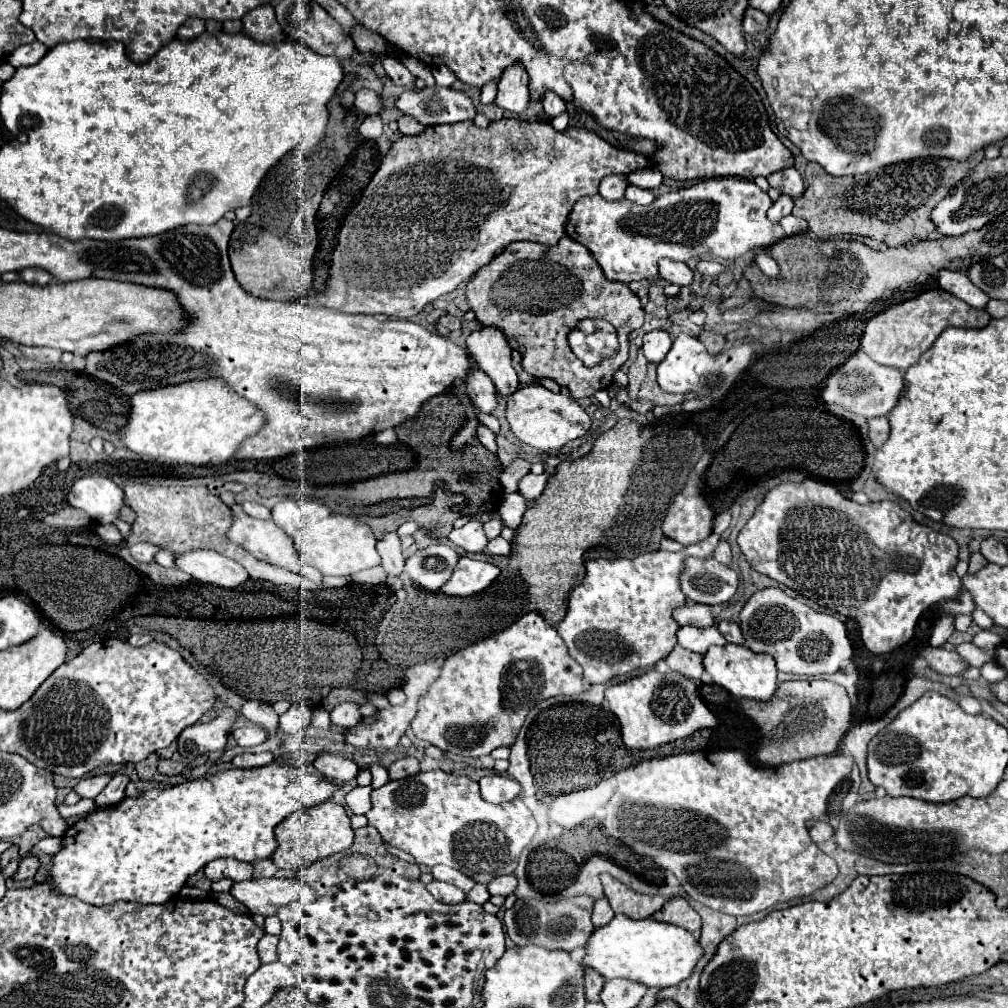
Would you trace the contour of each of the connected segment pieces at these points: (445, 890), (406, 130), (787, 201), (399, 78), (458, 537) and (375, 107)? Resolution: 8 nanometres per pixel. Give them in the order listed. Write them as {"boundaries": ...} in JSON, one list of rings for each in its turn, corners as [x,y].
{"boundaries":[[[[432,881],[426,885],[426,889],[432,893],[434,899],[442,903],[462,903],[466,899],[464,891],[460,891],[458,887],[452,887],[450,883],[442,883],[442,881]]],[[[402,115],[398,119],[398,123],[400,123],[400,132],[404,133],[404,135],[418,135],[418,133],[428,129],[428,125],[422,125],[422,123],[418,123],[416,119],[412,119],[408,115]]],[[[780,195],[780,199],[768,209],[768,219],[770,219],[772,223],[778,223],[782,217],[790,215],[792,207],[794,207],[794,199],[788,197],[788,195]]],[[[372,53],[374,59],[378,59],[382,63],[382,67],[386,69],[388,77],[400,85],[400,87],[412,87],[414,85],[414,75],[396,59],[396,57],[390,57],[390,55],[384,55],[384,53]]],[[[474,519],[468,521],[460,529],[452,529],[452,533],[448,535],[448,539],[454,545],[462,547],[464,551],[468,551],[468,553],[480,553],[480,551],[484,551],[486,543],[488,543],[488,539],[484,535],[484,529],[482,529],[482,523],[474,521]]],[[[362,89],[362,91],[356,93],[354,107],[356,107],[358,111],[362,111],[364,115],[374,115],[374,113],[382,113],[382,111],[384,111],[382,99],[378,97],[378,93],[374,93],[374,91],[370,91],[370,89]]]]}

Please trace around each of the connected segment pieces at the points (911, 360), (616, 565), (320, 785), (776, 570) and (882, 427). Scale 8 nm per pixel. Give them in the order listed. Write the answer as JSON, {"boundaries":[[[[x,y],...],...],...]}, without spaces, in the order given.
{"boundaries":[[[[932,289],[922,293],[916,299],[910,299],[906,303],[900,303],[896,307],[890,307],[874,315],[866,323],[866,329],[862,335],[862,351],[880,365],[906,371],[910,365],[914,365],[920,359],[920,355],[938,339],[938,335],[946,327],[974,329],[974,327],[988,325],[988,321],[990,321],[990,315],[984,309],[974,309],[948,291]]],[[[712,533],[706,541],[678,553],[652,551],[634,559],[594,559],[586,563],[586,577],[570,593],[568,613],[556,629],[570,655],[582,665],[588,683],[608,683],[612,677],[638,667],[652,667],[672,651],[678,631],[672,611],[686,603],[678,585],[682,561],[690,555],[710,557],[718,541],[720,535]]],[[[270,763],[270,765],[254,767],[254,769],[224,769],[224,771],[216,773],[216,775],[210,775],[210,777],[204,777],[204,779],[196,779],[196,781],[186,781],[182,785],[174,785],[174,787],[164,789],[164,791],[150,789],[150,791],[142,793],[138,799],[124,799],[116,807],[100,809],[100,811],[88,815],[84,821],[78,821],[70,831],[66,831],[66,835],[64,835],[64,849],[54,855],[54,867],[52,867],[50,883],[56,885],[64,895],[78,897],[78,899],[82,899],[86,903],[92,903],[92,905],[108,905],[108,903],[114,903],[114,901],[120,901],[120,899],[124,899],[124,901],[138,901],[138,903],[166,903],[170,897],[180,893],[180,889],[184,887],[184,883],[188,881],[190,875],[194,875],[200,867],[204,867],[206,863],[210,863],[210,861],[214,861],[218,857],[234,857],[238,861],[248,861],[248,863],[272,857],[272,853],[278,847],[278,843],[274,839],[274,827],[288,813],[312,807],[312,805],[316,805],[320,801],[326,801],[338,789],[342,789],[342,785],[338,785],[334,781],[328,781],[328,779],[318,777],[318,775],[310,775],[310,773],[306,773],[300,767],[294,767],[294,765],[278,765],[278,763]]],[[[812,477],[800,483],[780,483],[770,489],[752,519],[742,527],[738,545],[754,571],[784,583],[822,607],[856,619],[862,629],[862,641],[874,655],[884,655],[906,645],[924,609],[962,595],[962,581],[954,571],[958,545],[950,535],[916,523],[912,515],[894,501],[860,505],[844,497],[832,485]]],[[[874,417],[868,421],[870,423],[870,439],[876,447],[882,447],[884,441],[890,437],[890,423],[888,417]]]]}

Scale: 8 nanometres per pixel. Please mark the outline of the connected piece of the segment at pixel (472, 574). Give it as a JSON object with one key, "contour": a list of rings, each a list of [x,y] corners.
{"contour":[[[460,557],[452,579],[442,587],[442,591],[450,597],[470,597],[484,591],[498,575],[500,569],[494,563]]]}

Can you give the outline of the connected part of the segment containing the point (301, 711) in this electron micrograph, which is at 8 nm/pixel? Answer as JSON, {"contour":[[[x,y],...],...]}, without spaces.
{"contour":[[[292,705],[284,715],[280,715],[280,729],[288,735],[304,731],[312,721],[312,711],[304,705]]]}

